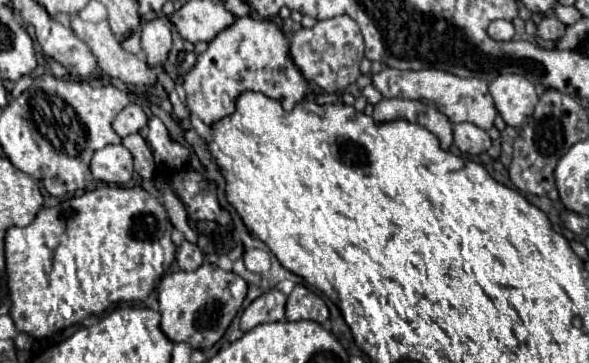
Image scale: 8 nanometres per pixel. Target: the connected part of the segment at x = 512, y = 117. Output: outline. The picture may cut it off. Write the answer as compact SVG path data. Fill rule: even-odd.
M502 74L488 86L494 106L508 126L520 128L532 114L538 102L534 84L518 74Z

